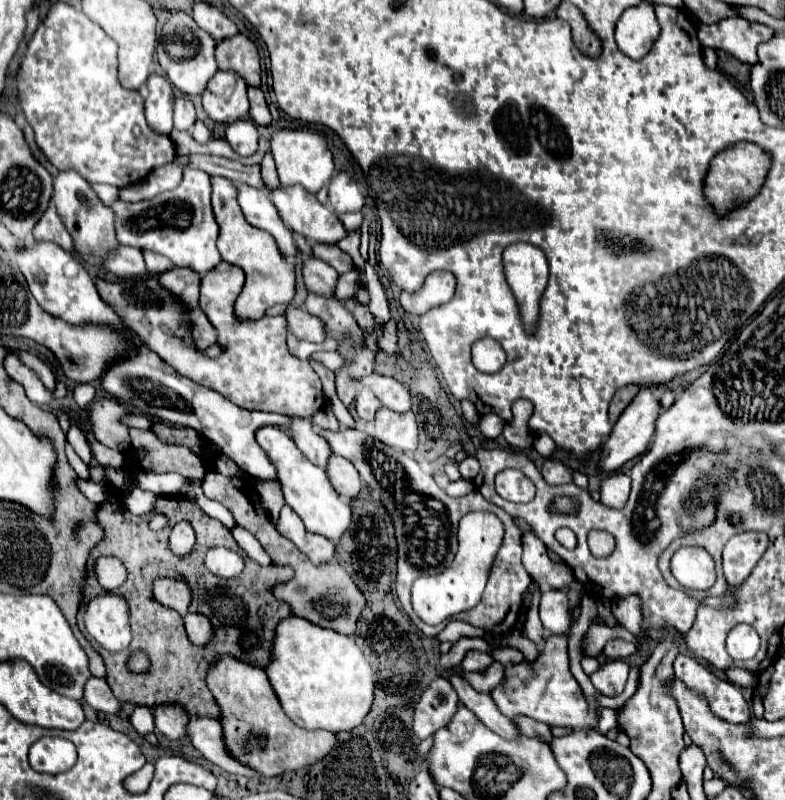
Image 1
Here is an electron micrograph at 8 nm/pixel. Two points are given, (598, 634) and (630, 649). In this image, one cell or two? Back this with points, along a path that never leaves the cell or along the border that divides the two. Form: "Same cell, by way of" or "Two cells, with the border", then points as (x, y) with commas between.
Two cells, with the border (602, 653), (603, 647), (608, 642), (610, 642), (611, 639), (614, 638), (626, 639), (632, 641), (635, 644)

